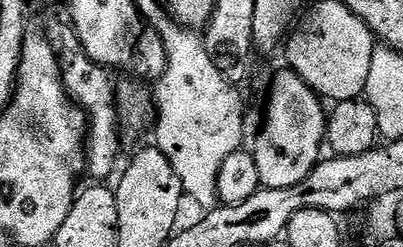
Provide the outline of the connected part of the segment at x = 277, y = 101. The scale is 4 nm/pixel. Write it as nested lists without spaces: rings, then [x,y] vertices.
[[[284,69],[273,77],[272,88],[268,91],[268,108],[264,111],[264,128],[261,129],[256,144],[251,144],[250,147],[254,165],[258,165],[261,188],[290,189],[306,181],[306,177],[310,177],[312,170],[320,164],[328,137],[329,112],[326,107],[324,111],[324,106],[325,100],[317,95],[314,88],[311,88],[296,71]]]

